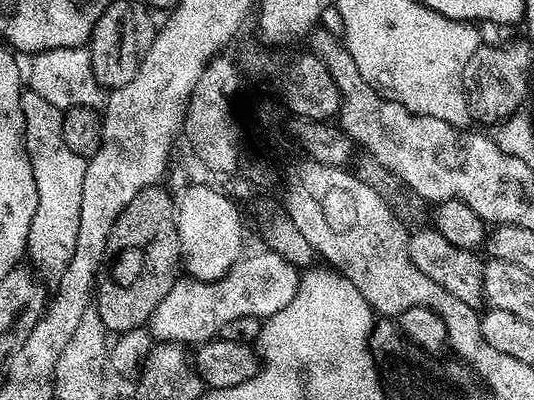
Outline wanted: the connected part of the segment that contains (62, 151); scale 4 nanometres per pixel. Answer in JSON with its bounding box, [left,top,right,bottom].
[20,90,88,274]

